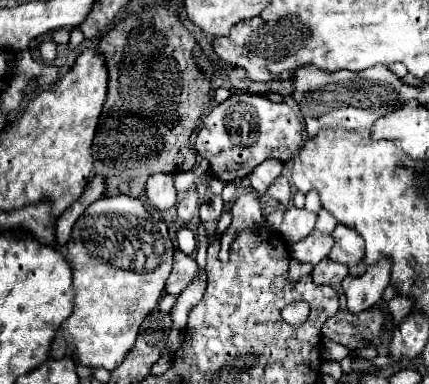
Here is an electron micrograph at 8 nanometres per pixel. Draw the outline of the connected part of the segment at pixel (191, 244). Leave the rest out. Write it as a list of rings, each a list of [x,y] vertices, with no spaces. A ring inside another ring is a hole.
[[[181,227],[177,231],[177,243],[179,243],[179,249],[185,253],[185,255],[193,255],[195,249],[197,249],[197,239],[195,239],[195,233],[187,227]]]

